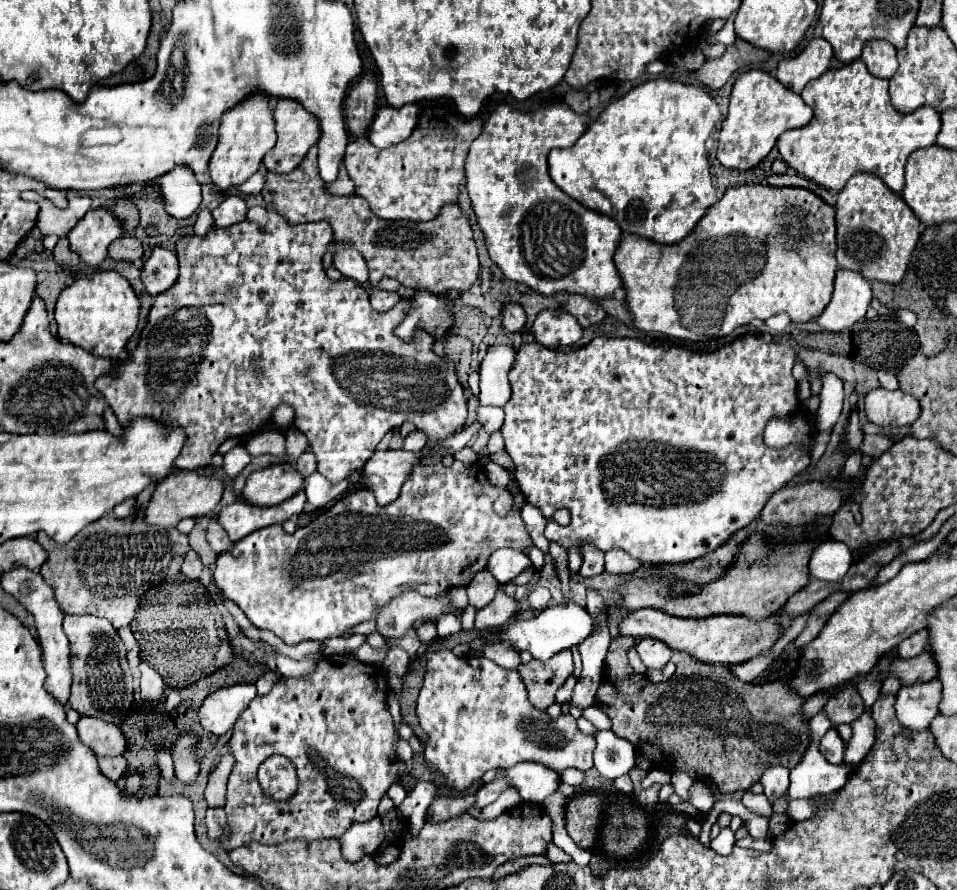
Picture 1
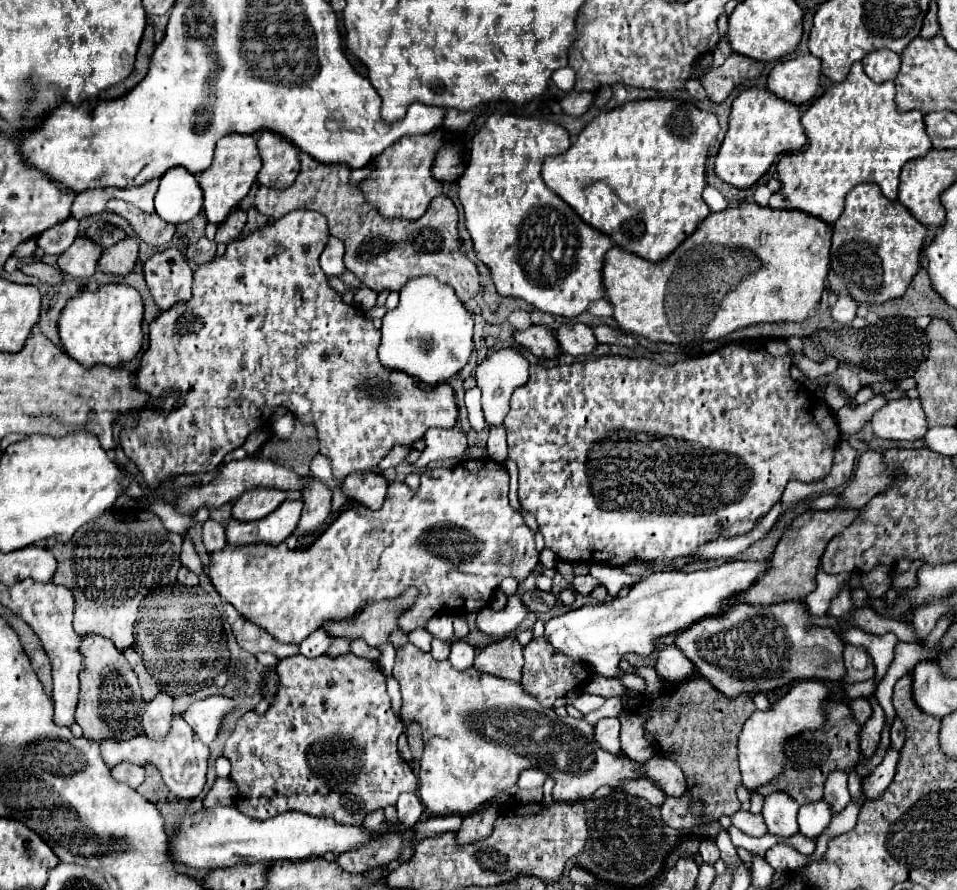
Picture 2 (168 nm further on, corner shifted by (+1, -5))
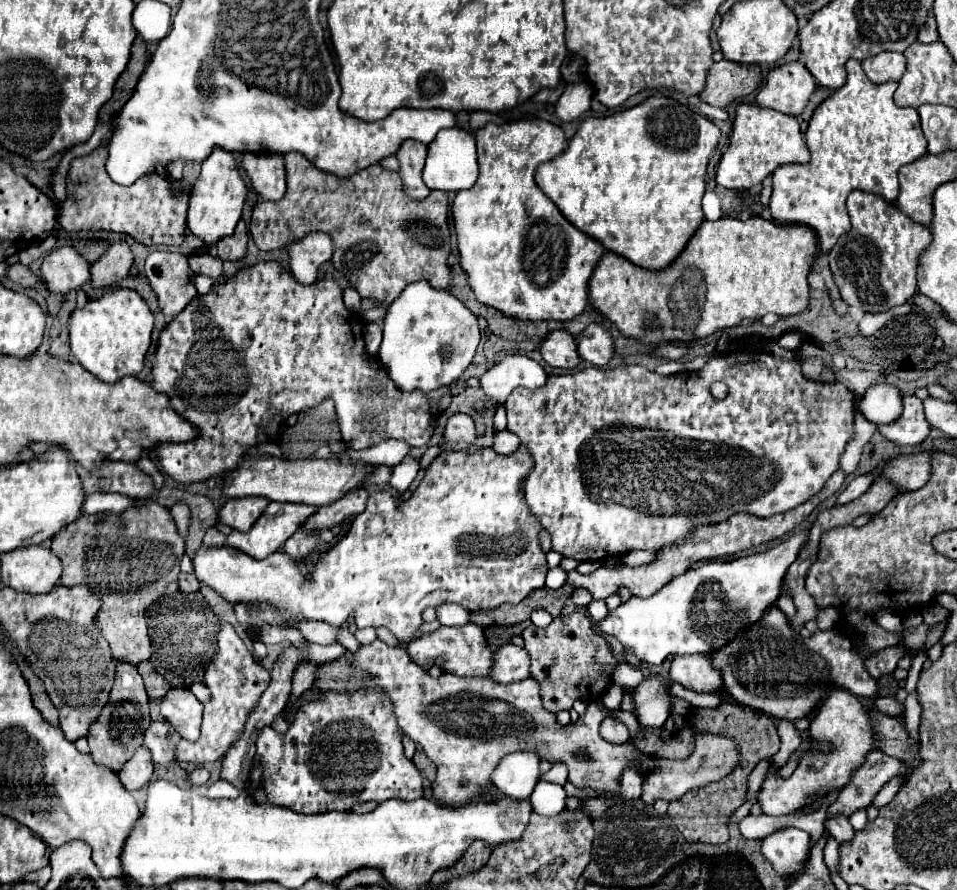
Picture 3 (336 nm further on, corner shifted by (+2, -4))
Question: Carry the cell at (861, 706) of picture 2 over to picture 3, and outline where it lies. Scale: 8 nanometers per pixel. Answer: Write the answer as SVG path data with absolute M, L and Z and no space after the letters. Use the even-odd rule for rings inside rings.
M880 697L876 699L876 709L886 713L886 715L904 715L904 703L898 703L896 697Z

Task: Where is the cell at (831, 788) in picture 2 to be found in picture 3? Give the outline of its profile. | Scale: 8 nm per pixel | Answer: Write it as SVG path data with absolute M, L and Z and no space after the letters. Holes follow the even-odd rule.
M844 815L830 819L826 827L828 827L830 835L832 835L838 843L846 843L846 841L850 841L850 839L854 837L854 829L852 829L848 817L844 817Z

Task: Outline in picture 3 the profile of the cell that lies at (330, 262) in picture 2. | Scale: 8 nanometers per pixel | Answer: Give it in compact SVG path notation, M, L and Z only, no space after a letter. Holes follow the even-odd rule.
M308 233L288 247L288 265L298 283L312 285L316 269L332 257L332 239L324 233Z

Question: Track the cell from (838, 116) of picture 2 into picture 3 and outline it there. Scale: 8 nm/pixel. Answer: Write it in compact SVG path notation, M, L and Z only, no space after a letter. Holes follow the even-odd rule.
M850 59L846 63L848 79L846 85L834 91L812 115L806 141L810 149L810 163L806 165L784 165L778 167L772 175L774 191L770 197L770 213L772 219L780 225L806 225L816 233L818 239L818 253L828 253L834 243L850 231L850 219L846 213L846 197L854 189L862 189L866 193L882 195L886 201L896 201L898 197L898 169L906 163L916 161L926 153L926 139L920 129L920 115L912 107L898 107L892 101L896 91L896 83L874 85L862 71L860 61Z

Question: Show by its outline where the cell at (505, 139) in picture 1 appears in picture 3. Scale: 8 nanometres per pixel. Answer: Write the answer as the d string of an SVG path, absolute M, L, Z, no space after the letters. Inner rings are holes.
M524 119L524 121L512 121L512 123L502 123L502 125L494 125L488 123L484 129L480 129L476 133L476 151L478 151L478 167L480 167L480 175L478 181L474 183L472 189L468 191L458 191L454 203L452 203L452 219L454 219L454 229L456 229L456 237L458 237L458 251L460 251L460 265L468 275L468 285L472 289L472 293L476 295L478 303L486 305L486 307L494 307L498 309L504 317L510 319L518 319L518 321L570 321L574 317L578 317L584 307L588 305L588 279L598 263L598 259L604 253L602 243L598 243L596 239L584 235L582 231L578 231L568 219L564 219L564 215L558 211L558 207L542 193L542 189L536 185L534 181L534 171L540 163L552 161L556 155L560 155L566 147L566 137L562 133L562 129L554 123L548 123L544 119Z

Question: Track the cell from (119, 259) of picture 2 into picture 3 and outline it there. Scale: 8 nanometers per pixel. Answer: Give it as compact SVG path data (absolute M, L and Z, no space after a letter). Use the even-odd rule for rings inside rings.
M124 241L112 243L106 253L90 267L90 283L96 289L102 287L110 287L118 281L122 281L128 271L132 267L132 253L130 253L130 245Z

